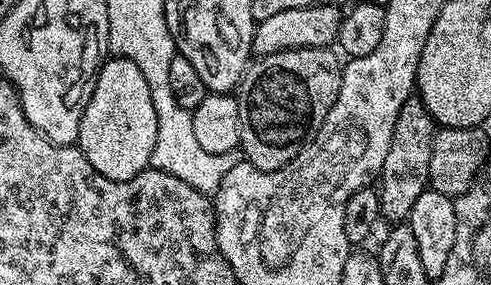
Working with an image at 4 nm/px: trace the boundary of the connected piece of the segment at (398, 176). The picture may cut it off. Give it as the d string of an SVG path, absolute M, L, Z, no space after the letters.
M418 95L408 97L395 120L390 149L380 172L380 214L385 220L400 223L411 216L414 200L429 186L430 156L437 124Z

